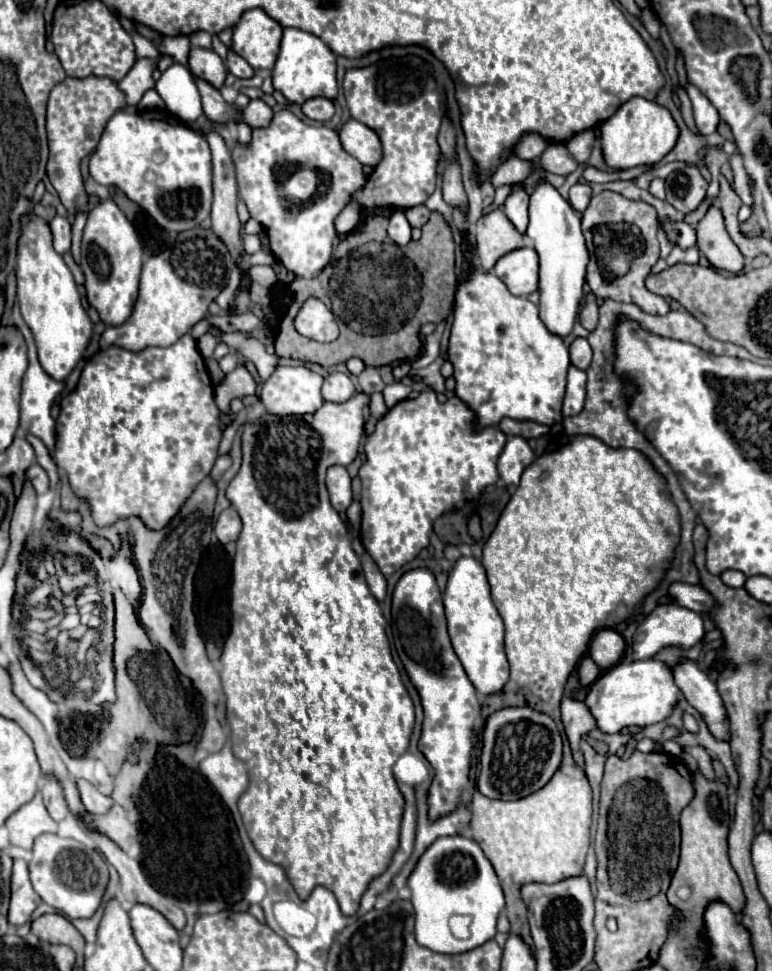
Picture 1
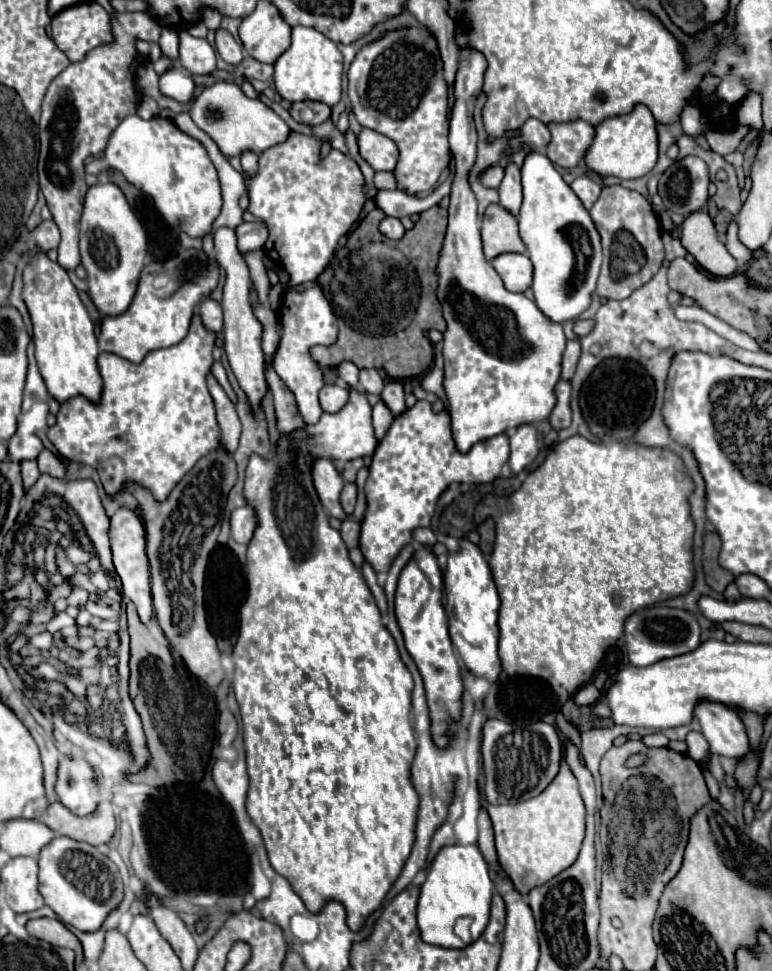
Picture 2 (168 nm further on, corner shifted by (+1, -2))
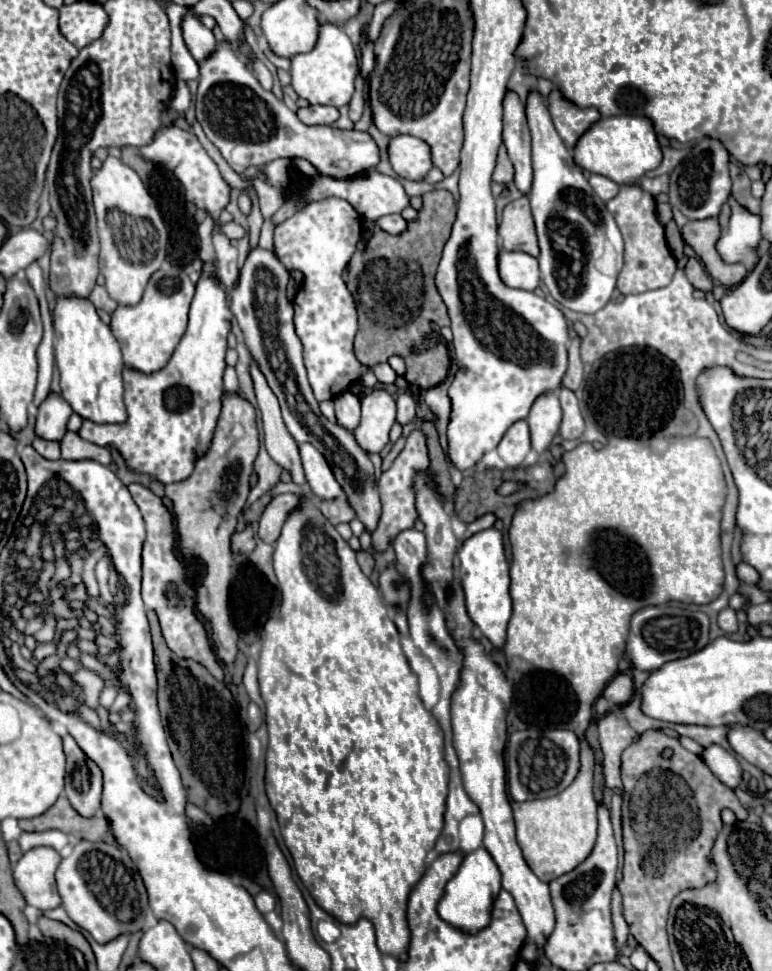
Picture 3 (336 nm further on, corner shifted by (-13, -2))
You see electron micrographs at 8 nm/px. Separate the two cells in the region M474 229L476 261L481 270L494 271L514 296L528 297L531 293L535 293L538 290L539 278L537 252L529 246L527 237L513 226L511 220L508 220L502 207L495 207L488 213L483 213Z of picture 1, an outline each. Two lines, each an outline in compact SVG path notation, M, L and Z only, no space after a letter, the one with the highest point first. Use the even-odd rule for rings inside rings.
M495 207L495 209L491 209L488 213L483 213L474 229L476 261L478 261L483 271L492 270L497 260L508 252L529 246L527 237L513 226L511 220L508 220L505 212L503 212L502 207Z
M532 246L501 256L492 268L514 296L530 296L538 290L539 258Z

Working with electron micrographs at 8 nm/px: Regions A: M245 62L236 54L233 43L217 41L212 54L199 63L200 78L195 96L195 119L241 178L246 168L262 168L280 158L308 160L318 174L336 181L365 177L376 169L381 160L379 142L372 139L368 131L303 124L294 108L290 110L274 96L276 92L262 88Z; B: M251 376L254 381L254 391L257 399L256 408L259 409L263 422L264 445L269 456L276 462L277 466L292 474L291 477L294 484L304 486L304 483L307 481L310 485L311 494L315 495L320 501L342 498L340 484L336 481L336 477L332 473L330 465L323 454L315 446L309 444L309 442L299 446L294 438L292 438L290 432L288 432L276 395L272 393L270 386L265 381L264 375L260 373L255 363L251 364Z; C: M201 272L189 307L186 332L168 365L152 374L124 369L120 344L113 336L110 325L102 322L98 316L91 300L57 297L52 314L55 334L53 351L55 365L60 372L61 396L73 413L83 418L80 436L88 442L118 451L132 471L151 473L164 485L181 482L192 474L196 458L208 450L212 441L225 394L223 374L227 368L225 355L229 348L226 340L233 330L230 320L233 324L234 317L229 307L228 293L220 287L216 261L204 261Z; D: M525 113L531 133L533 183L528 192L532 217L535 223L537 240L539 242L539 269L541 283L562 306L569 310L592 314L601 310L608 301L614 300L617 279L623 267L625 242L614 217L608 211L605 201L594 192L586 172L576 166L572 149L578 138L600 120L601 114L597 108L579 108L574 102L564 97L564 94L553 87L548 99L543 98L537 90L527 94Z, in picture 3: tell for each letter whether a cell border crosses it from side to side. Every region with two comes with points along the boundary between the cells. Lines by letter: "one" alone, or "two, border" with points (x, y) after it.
A: one
B: two, border (299, 446), (299, 458), (307, 480)
C: two, border (124, 369), (122, 398), (127, 413), (125, 420), (99, 424), (87, 419), (83, 421)
D: two, border (547, 99), (548, 111), (555, 130), (563, 142), (571, 149)

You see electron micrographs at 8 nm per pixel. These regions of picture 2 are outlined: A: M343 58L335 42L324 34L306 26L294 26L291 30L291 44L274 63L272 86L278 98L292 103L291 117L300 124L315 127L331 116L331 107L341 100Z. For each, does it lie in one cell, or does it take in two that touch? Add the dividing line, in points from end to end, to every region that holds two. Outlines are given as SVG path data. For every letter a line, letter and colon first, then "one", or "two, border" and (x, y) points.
A: two, border (292, 103), (304, 99), (313, 99), (326, 103), (330, 107)

